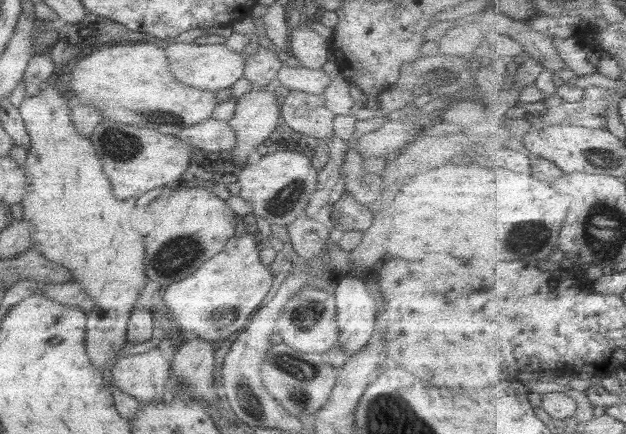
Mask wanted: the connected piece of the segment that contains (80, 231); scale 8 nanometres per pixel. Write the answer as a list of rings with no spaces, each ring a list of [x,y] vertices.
[[[54,73],[48,80],[46,80],[46,88],[42,90],[39,94],[34,94],[33,96],[25,96],[21,103],[18,105],[17,110],[21,120],[23,121],[25,132],[30,138],[30,149],[27,150],[26,159],[23,164],[26,189],[23,193],[22,199],[20,200],[21,210],[23,212],[22,218],[30,223],[32,228],[32,233],[30,234],[31,242],[30,248],[42,254],[47,260],[66,268],[71,275],[72,280],[77,283],[82,292],[84,292],[92,301],[93,308],[86,313],[84,330],[85,330],[85,355],[89,359],[89,363],[93,365],[93,368],[103,372],[105,368],[111,368],[115,363],[117,363],[117,353],[123,349],[123,345],[126,344],[125,340],[125,328],[127,327],[127,319],[129,319],[129,314],[133,310],[134,305],[140,296],[141,290],[143,289],[144,284],[147,281],[147,278],[144,273],[144,250],[142,247],[142,238],[131,228],[129,224],[129,214],[133,210],[133,202],[135,198],[117,200],[113,198],[112,190],[109,190],[108,178],[101,171],[101,164],[99,164],[99,158],[97,158],[96,150],[93,150],[93,145],[89,138],[81,138],[81,134],[77,134],[76,130],[73,128],[72,119],[69,118],[70,108],[69,100],[62,95],[59,95],[59,92],[52,87],[52,81],[62,79],[61,74]]]

